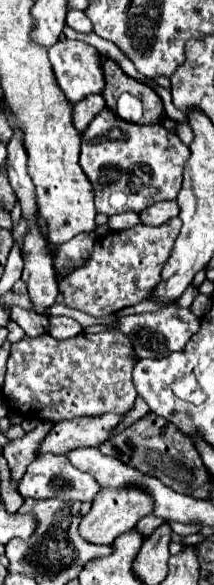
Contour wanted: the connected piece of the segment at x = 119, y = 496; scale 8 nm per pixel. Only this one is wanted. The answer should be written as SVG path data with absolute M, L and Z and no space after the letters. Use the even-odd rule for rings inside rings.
M100 488L90 512L80 522L80 536L92 544L112 544L116 536L128 532L136 522L152 512L152 496L140 492L140 488Z

